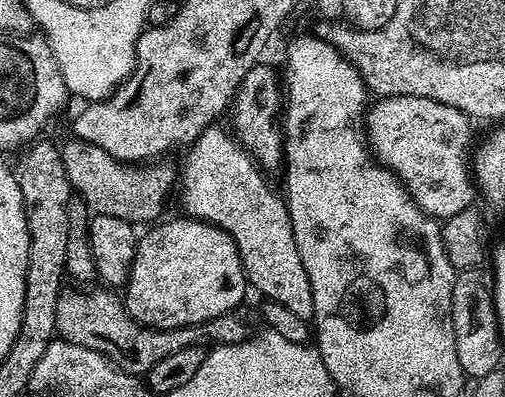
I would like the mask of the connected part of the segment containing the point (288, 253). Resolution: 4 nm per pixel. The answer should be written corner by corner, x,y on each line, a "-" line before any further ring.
209,126
189,148
186,168
180,171
182,207
186,210
183,212
189,218
217,221
225,227
238,245
247,276
251,280
274,279
277,302
284,309
292,309
296,317
313,320
312,281
298,252
287,208
257,175
246,148
229,130
221,131
218,127

